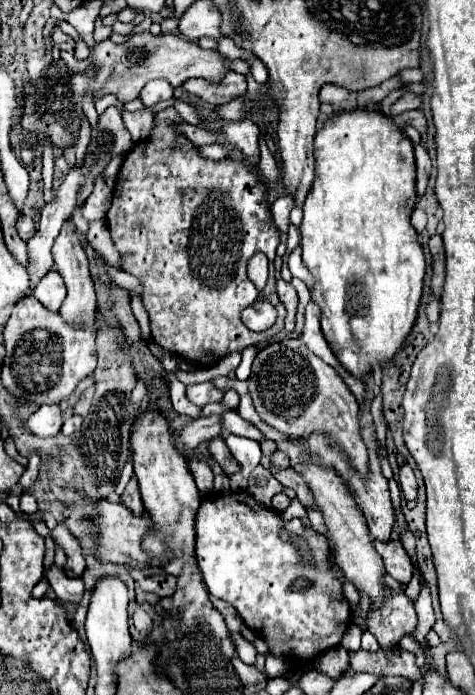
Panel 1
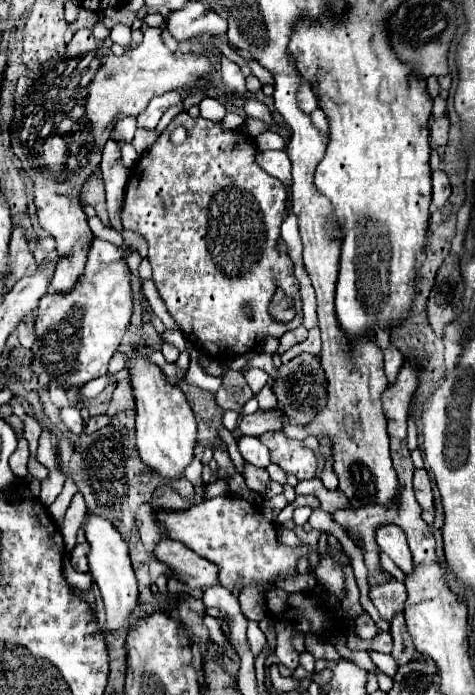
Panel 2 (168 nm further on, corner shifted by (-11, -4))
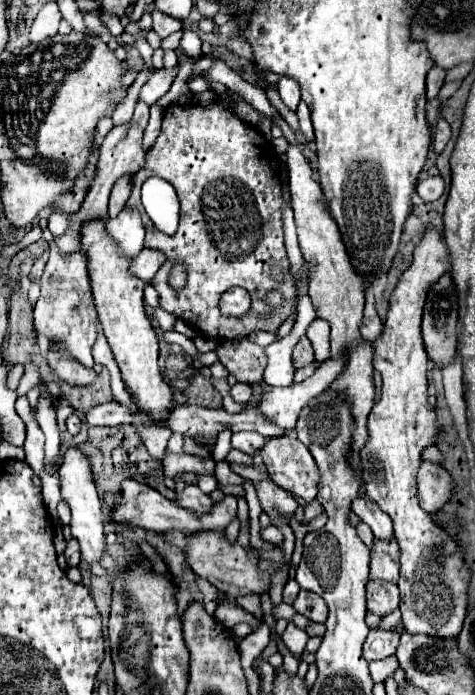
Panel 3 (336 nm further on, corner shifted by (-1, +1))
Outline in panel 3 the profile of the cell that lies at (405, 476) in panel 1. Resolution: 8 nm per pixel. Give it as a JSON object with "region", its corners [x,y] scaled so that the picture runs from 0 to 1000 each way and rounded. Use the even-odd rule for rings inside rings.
{"region":[[[893,665],[880,676],[880,714],[897,737],[926,737],[956,711],[956,694],[935,671]]]}

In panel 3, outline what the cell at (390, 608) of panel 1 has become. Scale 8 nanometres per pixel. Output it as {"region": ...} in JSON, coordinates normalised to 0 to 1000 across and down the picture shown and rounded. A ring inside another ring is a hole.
{"region":[[[787,774],[787,786],[779,797],[783,797],[779,835],[838,837],[842,791],[838,791],[834,774],[821,774],[821,780],[804,780],[800,774]]]}

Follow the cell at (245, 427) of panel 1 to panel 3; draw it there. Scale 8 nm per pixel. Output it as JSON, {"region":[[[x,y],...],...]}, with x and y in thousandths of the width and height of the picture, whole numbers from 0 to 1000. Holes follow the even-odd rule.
{"region":[[[619,624],[568,630],[552,645],[552,659],[577,696],[640,722],[665,717],[669,671],[661,671],[653,647]]]}

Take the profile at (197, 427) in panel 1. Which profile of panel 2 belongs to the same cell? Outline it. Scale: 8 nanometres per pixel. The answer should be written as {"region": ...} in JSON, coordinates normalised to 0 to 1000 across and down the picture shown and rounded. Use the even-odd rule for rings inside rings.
{"region":[[[539,591],[531,597],[514,597],[501,609],[505,626],[552,626],[560,620],[585,620],[589,617],[589,594],[577,591]]]}

